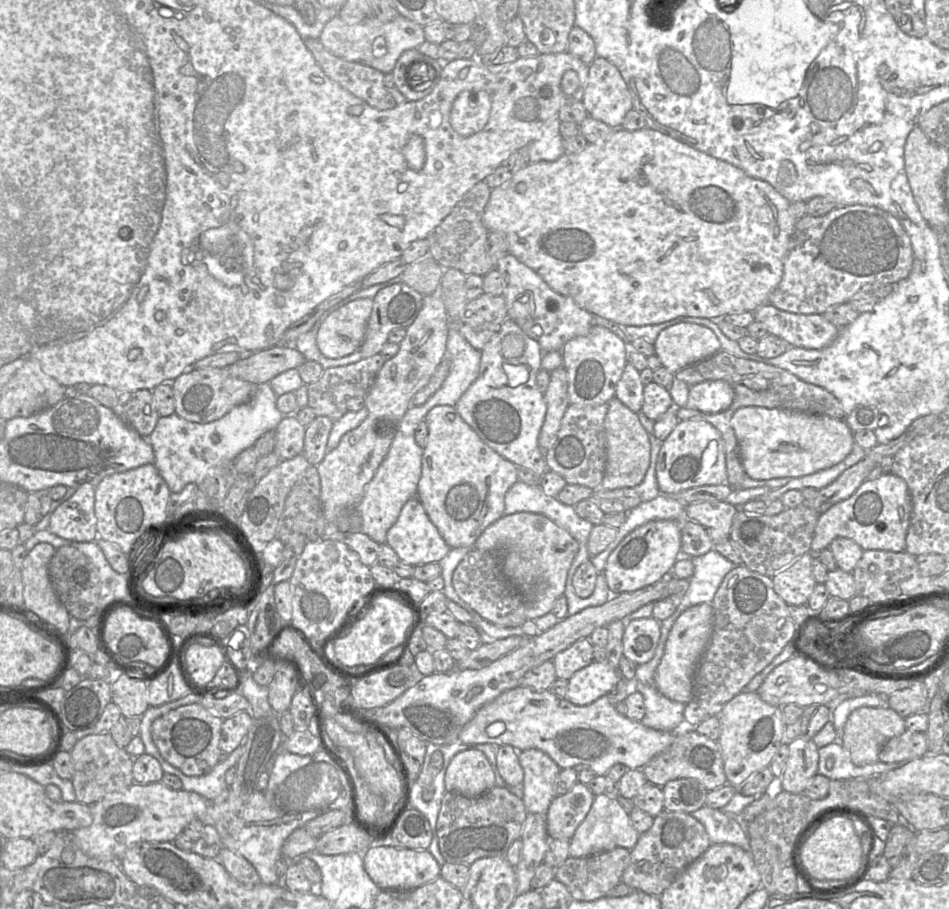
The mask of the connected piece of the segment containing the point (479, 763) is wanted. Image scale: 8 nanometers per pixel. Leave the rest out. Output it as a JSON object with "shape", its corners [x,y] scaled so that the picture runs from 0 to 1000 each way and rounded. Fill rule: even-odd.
{"shape":[[[494,824],[482,828],[469,851],[470,870],[502,878],[522,865],[522,853],[510,828]]]}

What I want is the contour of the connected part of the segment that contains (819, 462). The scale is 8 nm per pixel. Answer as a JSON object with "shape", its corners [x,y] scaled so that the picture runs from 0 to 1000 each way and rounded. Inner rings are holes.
{"shape":[[[782,448],[773,454],[770,468],[778,483],[784,518],[787,524],[796,528],[840,526],[875,515],[888,507],[901,487],[900,475],[890,462],[832,450]]]}

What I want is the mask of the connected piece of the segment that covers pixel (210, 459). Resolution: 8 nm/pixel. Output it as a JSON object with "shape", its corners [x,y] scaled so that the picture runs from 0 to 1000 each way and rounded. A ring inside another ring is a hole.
{"shape":[[[276,421],[269,425],[261,441],[246,448],[227,463],[203,464],[184,453],[169,458],[155,483],[162,496],[162,512],[179,541],[191,541],[199,531],[212,532],[228,515],[239,514],[256,495],[267,492],[277,477],[290,473],[299,459],[292,450],[292,437],[283,421]],[[223,477],[230,477],[230,486],[224,486]]]}

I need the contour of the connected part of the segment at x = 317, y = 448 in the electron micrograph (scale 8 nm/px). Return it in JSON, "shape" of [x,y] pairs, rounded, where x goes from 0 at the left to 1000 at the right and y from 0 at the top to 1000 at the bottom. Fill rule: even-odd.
{"shape":[[[334,458],[321,472],[319,501],[329,513],[334,513],[345,498],[345,486],[352,463]]]}

